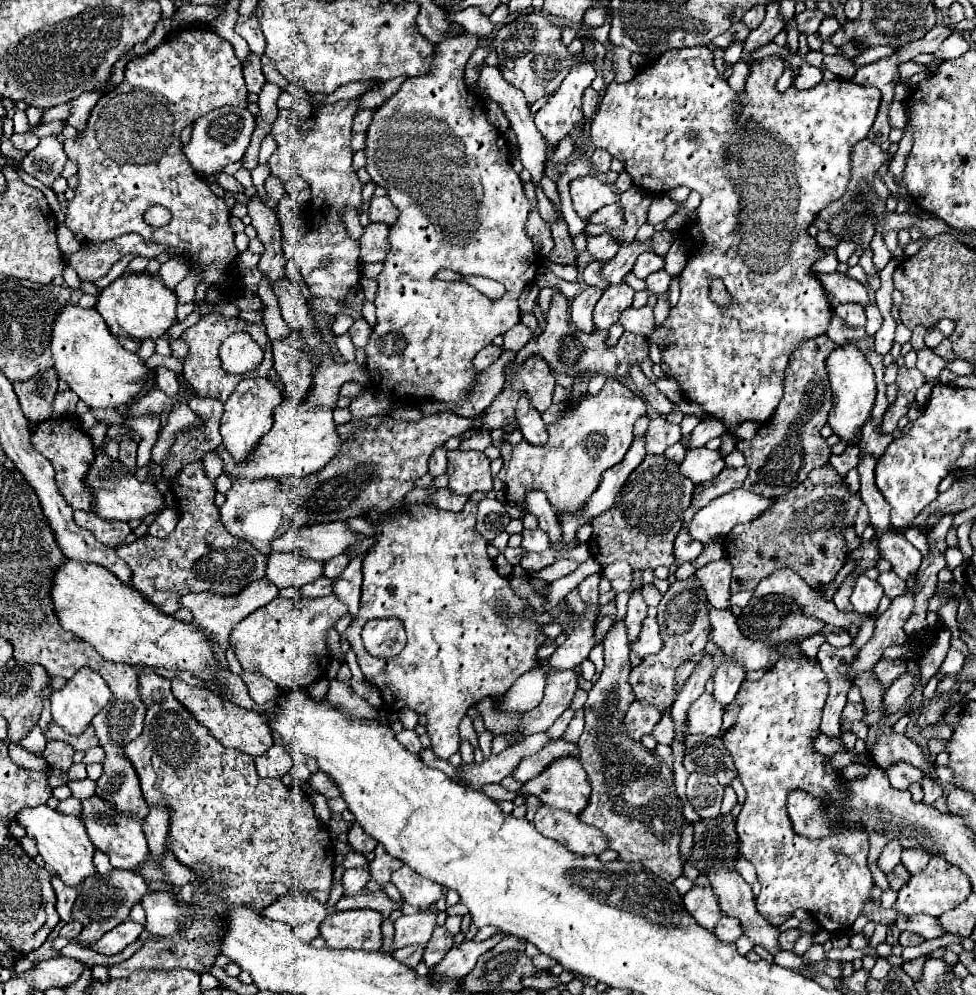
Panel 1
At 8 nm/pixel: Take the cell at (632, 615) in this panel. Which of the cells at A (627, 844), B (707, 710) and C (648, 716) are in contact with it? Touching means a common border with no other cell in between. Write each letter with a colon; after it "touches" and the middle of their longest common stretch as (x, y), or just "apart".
A: touches (625, 630)
B: apart
C: apart

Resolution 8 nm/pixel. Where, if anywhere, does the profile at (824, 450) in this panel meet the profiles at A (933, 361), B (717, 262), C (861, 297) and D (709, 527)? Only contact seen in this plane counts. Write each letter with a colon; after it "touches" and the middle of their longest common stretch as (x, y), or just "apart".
A: apart
B: touches (784, 373)
C: apart
D: touches (757, 494)

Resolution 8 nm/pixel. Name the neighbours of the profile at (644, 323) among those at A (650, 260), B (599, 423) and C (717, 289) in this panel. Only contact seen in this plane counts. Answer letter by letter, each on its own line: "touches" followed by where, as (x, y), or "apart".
A: apart
B: apart
C: apart

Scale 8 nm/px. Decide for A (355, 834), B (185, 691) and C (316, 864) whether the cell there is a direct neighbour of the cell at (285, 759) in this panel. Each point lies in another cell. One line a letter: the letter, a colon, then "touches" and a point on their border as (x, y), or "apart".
A: apart
B: touches (265, 750)
C: touches (258, 773)

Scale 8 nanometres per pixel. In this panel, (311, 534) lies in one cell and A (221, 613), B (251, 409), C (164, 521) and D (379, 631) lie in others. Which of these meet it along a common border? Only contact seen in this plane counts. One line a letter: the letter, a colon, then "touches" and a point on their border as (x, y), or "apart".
A: apart
B: apart
C: apart
D: apart

